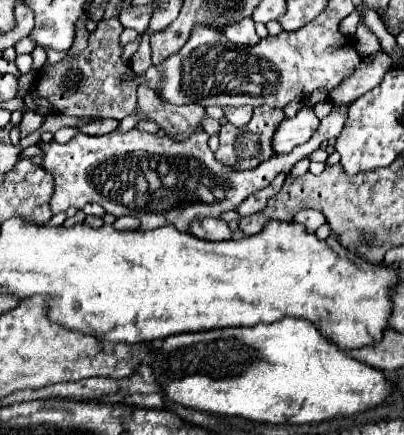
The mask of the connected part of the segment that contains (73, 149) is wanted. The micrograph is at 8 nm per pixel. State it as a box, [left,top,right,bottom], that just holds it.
[44,105,348,231]

